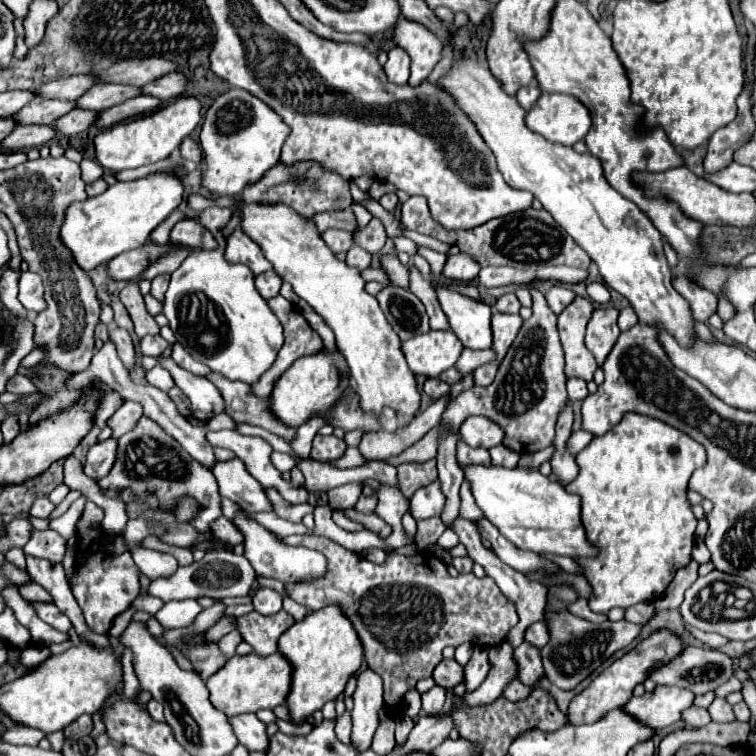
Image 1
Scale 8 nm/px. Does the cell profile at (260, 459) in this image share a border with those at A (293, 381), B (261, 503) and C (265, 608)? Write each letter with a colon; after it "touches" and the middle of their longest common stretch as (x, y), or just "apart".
A: apart
B: touches (249, 472)
C: apart

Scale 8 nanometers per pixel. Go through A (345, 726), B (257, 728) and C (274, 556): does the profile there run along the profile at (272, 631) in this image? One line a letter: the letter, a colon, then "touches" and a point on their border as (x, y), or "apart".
A: apart
B: apart
C: apart

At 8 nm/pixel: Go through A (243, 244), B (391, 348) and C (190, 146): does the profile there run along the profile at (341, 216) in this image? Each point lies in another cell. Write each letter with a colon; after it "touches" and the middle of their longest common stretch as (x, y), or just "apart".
A: apart
B: touches (314, 226)
C: apart

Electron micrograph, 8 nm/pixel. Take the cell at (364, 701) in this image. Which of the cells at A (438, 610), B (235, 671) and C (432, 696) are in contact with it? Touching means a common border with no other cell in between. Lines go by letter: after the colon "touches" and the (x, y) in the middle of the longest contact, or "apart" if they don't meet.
A: touches (382, 684)
B: apart
C: apart

